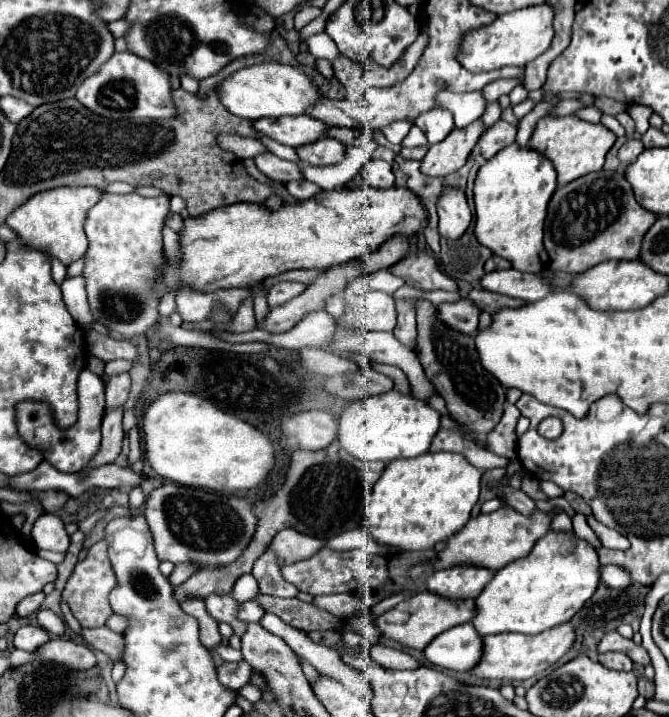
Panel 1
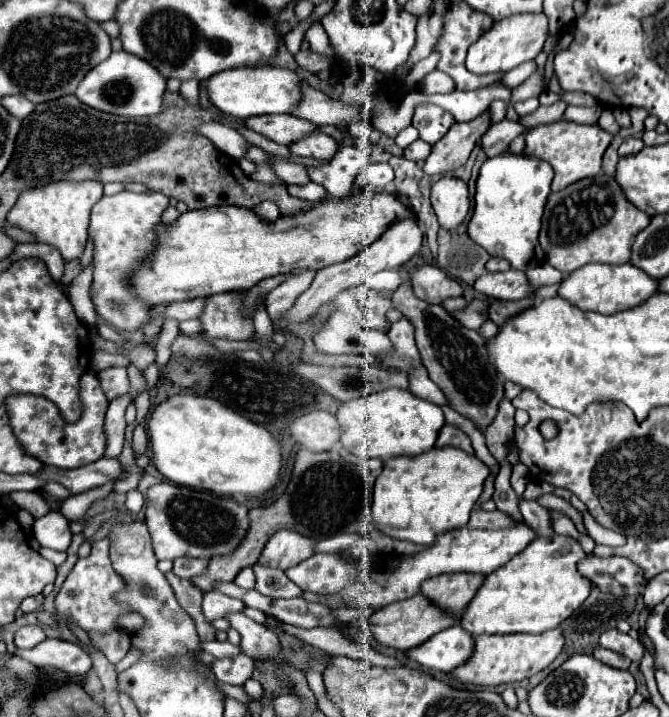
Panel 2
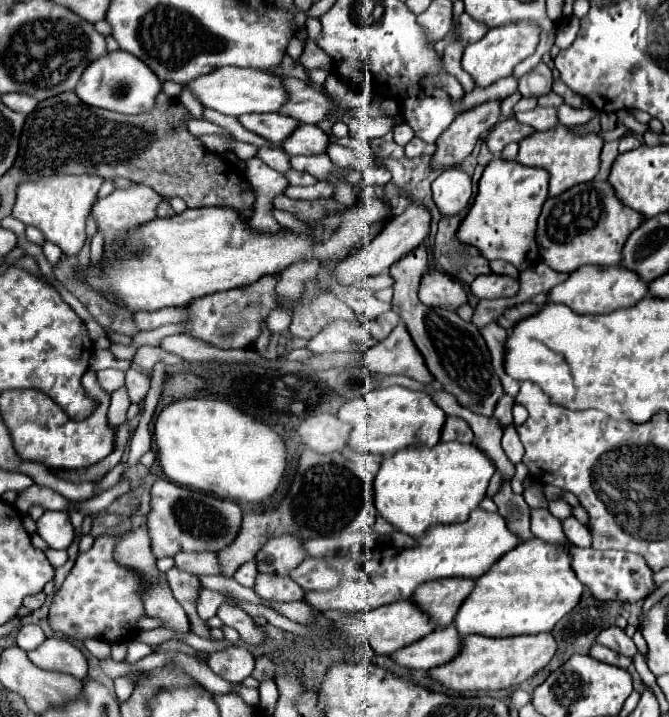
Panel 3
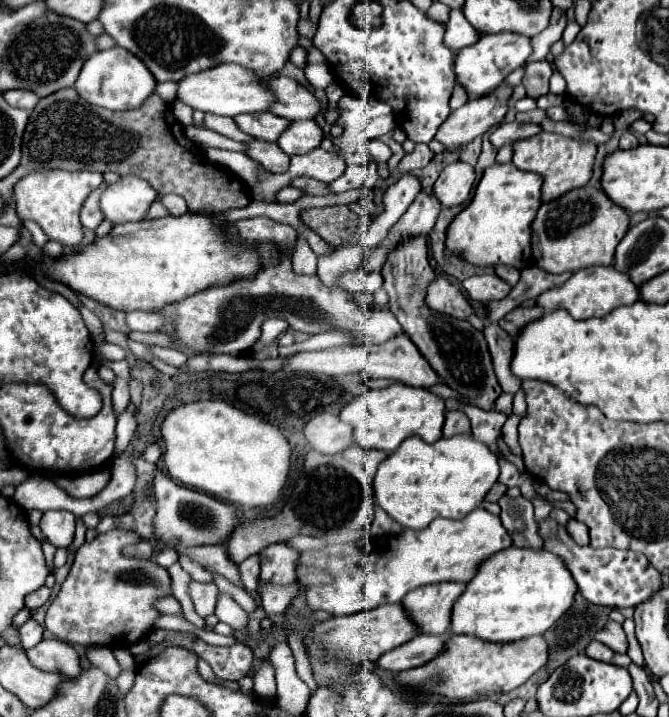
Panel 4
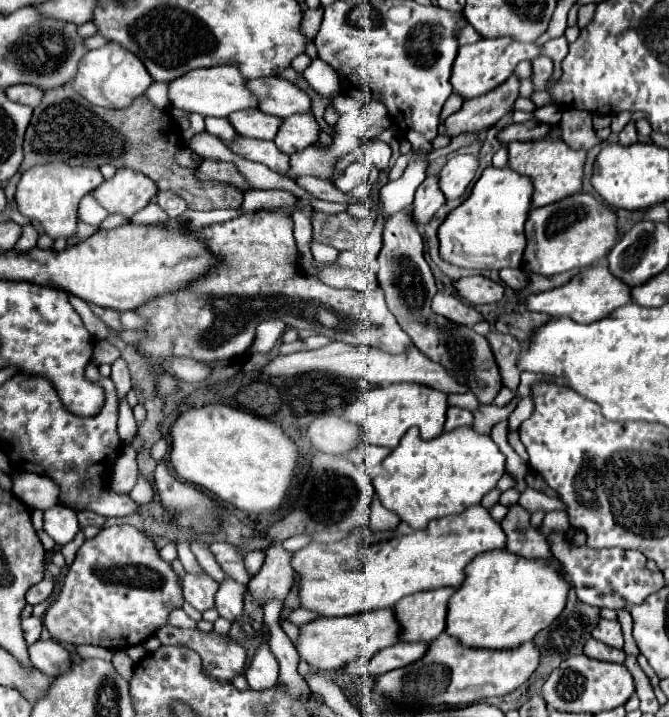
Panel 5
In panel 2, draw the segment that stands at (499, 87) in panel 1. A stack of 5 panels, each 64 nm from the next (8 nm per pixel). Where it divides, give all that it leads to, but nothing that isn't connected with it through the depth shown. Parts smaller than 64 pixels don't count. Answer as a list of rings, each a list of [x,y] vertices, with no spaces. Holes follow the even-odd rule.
[[[534,60],[526,62],[526,64],[520,64],[518,68],[510,70],[508,74],[504,74],[504,78],[500,80],[502,84],[506,84],[506,88],[516,88],[518,84],[522,84],[530,74],[534,72]]]

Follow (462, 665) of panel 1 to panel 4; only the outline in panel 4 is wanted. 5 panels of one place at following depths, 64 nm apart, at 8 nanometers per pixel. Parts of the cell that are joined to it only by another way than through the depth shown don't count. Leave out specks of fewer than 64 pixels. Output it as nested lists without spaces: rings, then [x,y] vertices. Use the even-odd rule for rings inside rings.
[[[450,630],[440,636],[430,636],[430,634],[416,636],[414,640],[384,654],[378,660],[378,664],[382,668],[394,670],[394,672],[424,666],[424,662],[430,662],[432,658],[436,658],[436,654],[440,654],[440,650],[444,650],[444,638],[452,638],[452,636],[454,634]]]

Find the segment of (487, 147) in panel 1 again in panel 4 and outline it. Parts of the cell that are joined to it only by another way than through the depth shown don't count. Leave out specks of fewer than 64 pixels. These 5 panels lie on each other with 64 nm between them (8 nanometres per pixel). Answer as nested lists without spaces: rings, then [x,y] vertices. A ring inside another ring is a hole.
[[[502,122],[492,134],[490,134],[490,142],[494,148],[502,148],[504,144],[512,144],[530,136],[536,136],[538,132],[542,132],[540,126],[536,124],[520,124],[520,122]]]

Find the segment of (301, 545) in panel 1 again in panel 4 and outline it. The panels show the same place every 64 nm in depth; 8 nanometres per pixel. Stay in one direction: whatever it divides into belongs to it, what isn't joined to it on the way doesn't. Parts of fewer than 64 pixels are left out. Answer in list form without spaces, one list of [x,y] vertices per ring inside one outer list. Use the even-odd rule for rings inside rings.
[[[276,542],[260,550],[260,582],[272,584],[292,584],[296,582],[296,566],[300,552],[288,546],[288,542]],[[264,554],[264,560],[262,560]]]

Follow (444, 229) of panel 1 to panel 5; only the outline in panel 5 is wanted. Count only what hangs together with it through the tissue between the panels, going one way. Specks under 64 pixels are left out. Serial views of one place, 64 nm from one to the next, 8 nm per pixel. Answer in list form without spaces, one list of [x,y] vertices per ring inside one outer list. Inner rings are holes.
[[[460,154],[454,156],[446,162],[446,166],[440,170],[440,190],[446,200],[456,200],[462,198],[470,186],[470,182],[476,176],[478,168],[478,158],[470,154]]]

